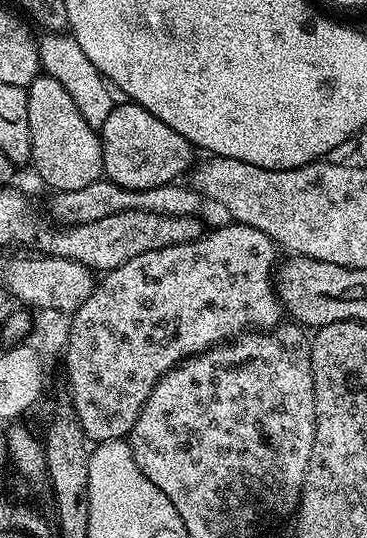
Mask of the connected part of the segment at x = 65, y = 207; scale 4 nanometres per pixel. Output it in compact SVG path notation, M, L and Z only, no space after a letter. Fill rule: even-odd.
M106 177L98 178L93 184L85 184L85 188L76 190L57 190L50 196L50 217L63 226L80 226L93 224L93 220L105 220L105 216L117 216L117 212L140 210L141 212L157 212L165 216L196 216L199 209L205 206L204 199L190 185L172 184L145 188L144 190L130 190L121 188L117 184L108 182Z

